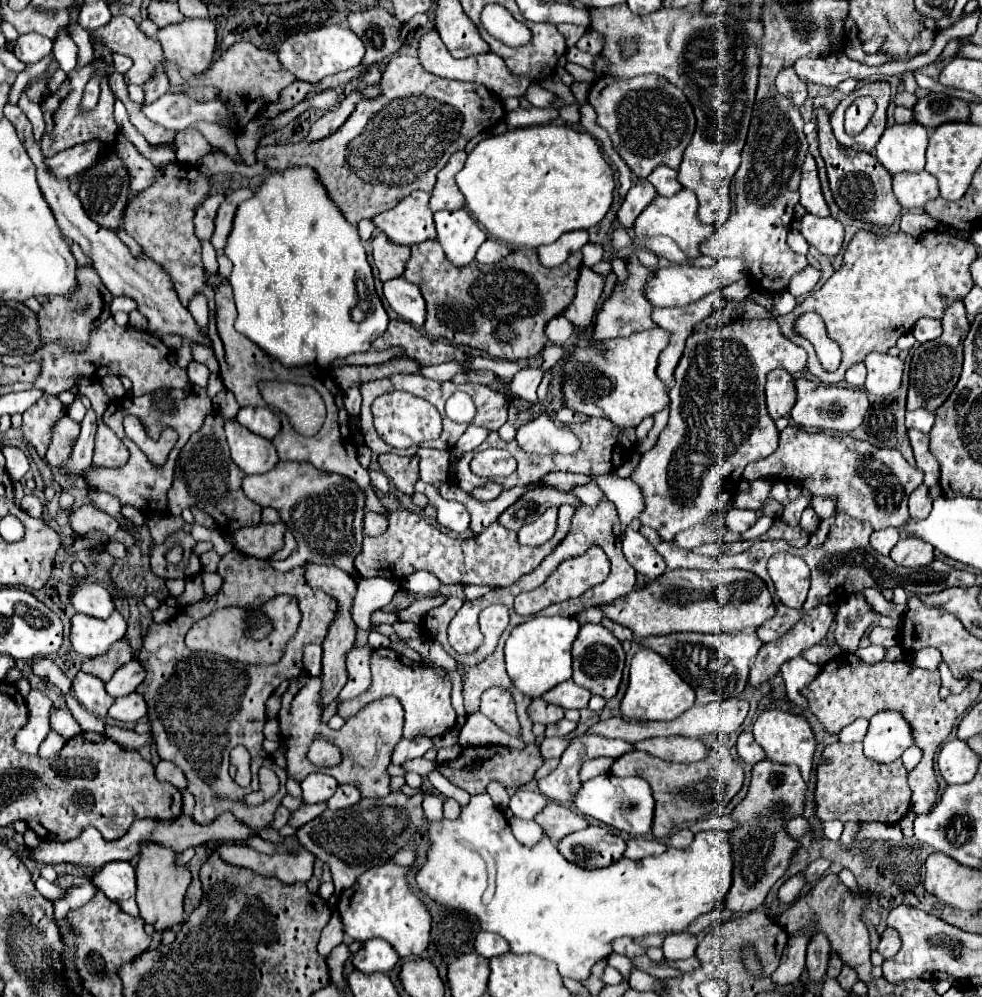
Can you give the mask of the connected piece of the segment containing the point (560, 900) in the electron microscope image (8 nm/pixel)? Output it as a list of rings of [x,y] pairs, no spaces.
[[[477,795],[463,807],[457,821],[443,819],[441,823],[429,823],[431,847],[427,863],[417,873],[417,885],[433,901],[475,915],[481,929],[505,937],[513,953],[533,953],[549,959],[557,963],[563,977],[585,981],[591,975],[591,967],[611,953],[613,939],[623,935],[683,933],[691,921],[711,911],[717,901],[723,901],[733,881],[733,847],[729,839],[731,831],[701,831],[687,849],[667,849],[663,855],[645,857],[643,861],[623,857],[617,865],[587,871],[565,861],[549,837],[543,837],[533,847],[519,843],[491,797]]]

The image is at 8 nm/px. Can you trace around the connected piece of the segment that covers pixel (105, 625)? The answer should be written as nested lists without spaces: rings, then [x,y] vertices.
[[[113,611],[107,619],[87,617],[75,613],[71,617],[71,643],[83,657],[97,657],[109,649],[115,641],[123,639],[127,623],[119,611]]]

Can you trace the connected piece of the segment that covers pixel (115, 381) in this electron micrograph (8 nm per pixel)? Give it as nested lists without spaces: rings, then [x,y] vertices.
[[[107,375],[101,379],[101,387],[103,391],[111,397],[111,399],[119,399],[119,397],[125,397],[125,389],[123,389],[123,383],[119,377],[115,375]]]

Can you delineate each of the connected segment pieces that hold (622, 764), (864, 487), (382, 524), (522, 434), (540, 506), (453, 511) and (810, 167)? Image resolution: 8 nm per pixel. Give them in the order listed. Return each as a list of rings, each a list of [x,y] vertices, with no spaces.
[[[709,741],[709,747],[709,757],[695,763],[671,763],[643,751],[631,751],[619,757],[609,769],[619,777],[643,777],[651,785],[655,799],[653,835],[657,839],[667,837],[677,825],[695,823],[697,819],[709,817],[719,807],[725,807],[741,791],[745,773],[733,759],[731,749],[723,741]]]
[[[791,425],[781,431],[779,447],[773,455],[747,465],[743,471],[743,479],[749,483],[765,477],[795,483],[813,495],[835,495],[837,509],[871,523],[873,529],[903,525],[909,517],[909,495],[923,483],[921,471],[911,467],[897,449],[881,449],[853,437],[807,433]]]
[[[365,513],[365,535],[381,535],[387,531],[387,513]]]
[[[537,415],[529,425],[517,429],[517,443],[525,453],[533,455],[573,455],[581,443],[571,431],[557,429],[547,415]]]
[[[533,487],[527,493],[523,493],[509,509],[505,509],[497,521],[517,531],[523,525],[523,517],[525,517],[525,523],[531,523],[539,515],[543,515],[545,509],[561,507],[563,503],[571,503],[573,507],[577,507],[575,497],[569,497],[569,493],[563,493],[555,487]]]
[[[418,480],[414,487],[415,492],[425,493],[429,499],[429,503],[437,507],[437,521],[447,527],[449,531],[455,533],[463,533],[469,527],[469,513],[467,509],[457,503],[457,501],[448,501],[441,497],[439,489]]]
[[[811,153],[807,155],[807,159],[803,163],[801,189],[799,191],[801,191],[801,201],[799,203],[807,209],[807,213],[817,215],[817,217],[829,217],[829,207],[827,207],[827,203],[823,199],[815,159],[811,157]]]

